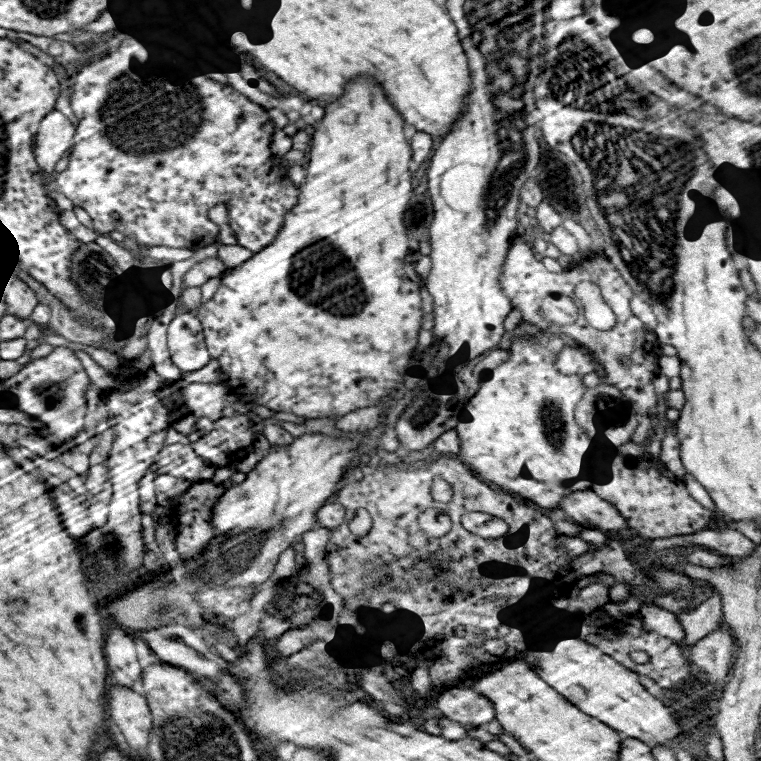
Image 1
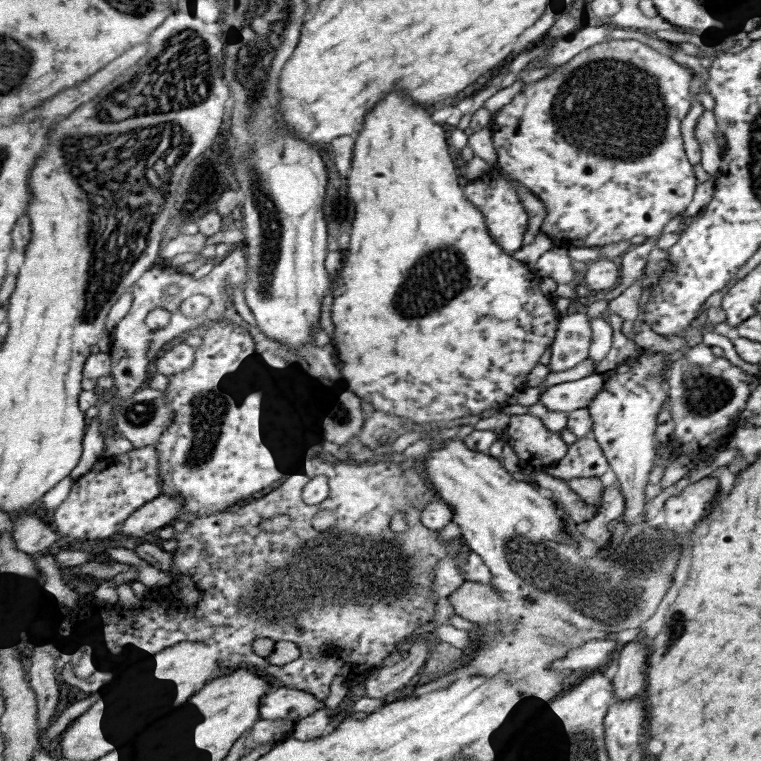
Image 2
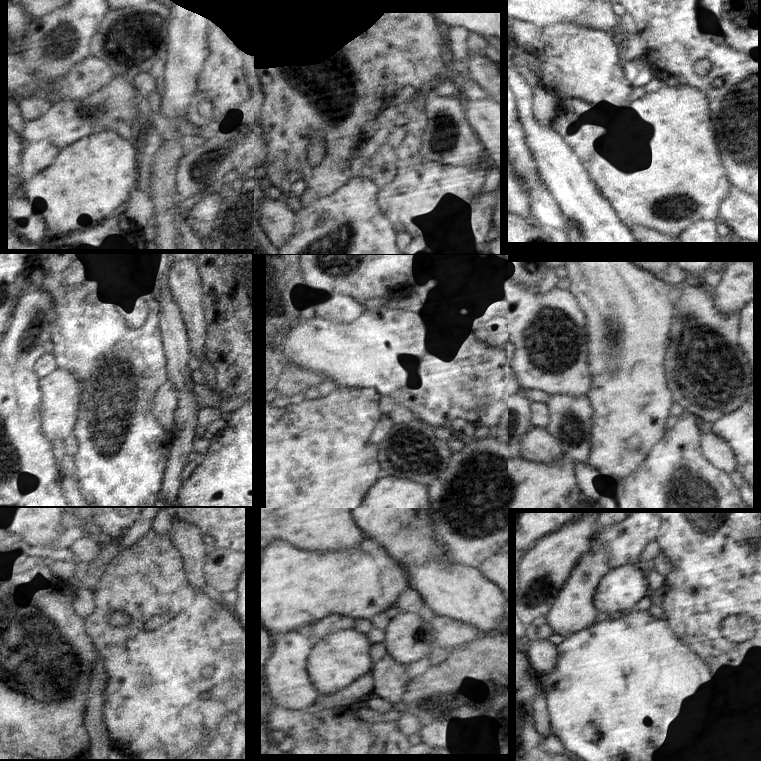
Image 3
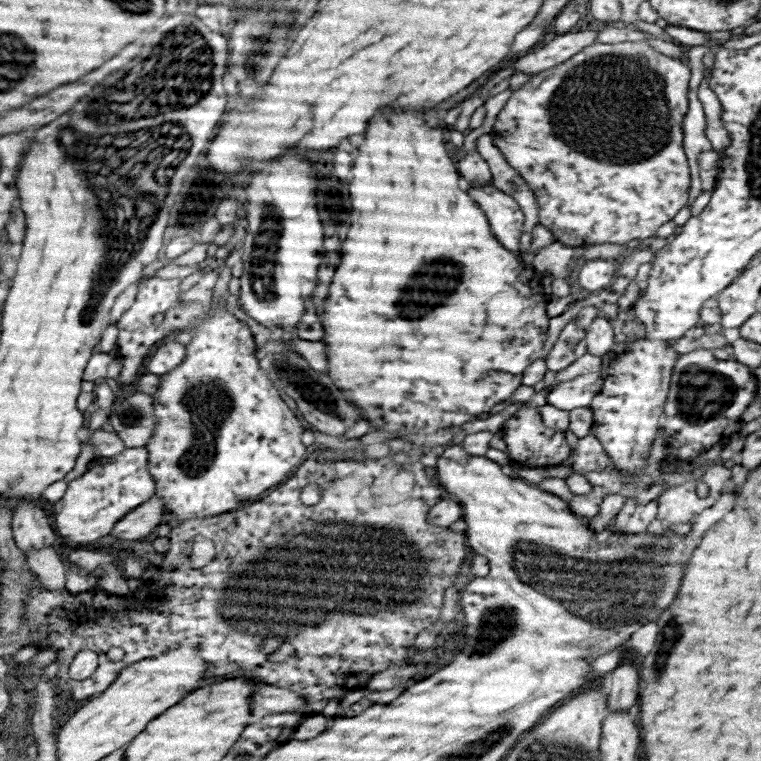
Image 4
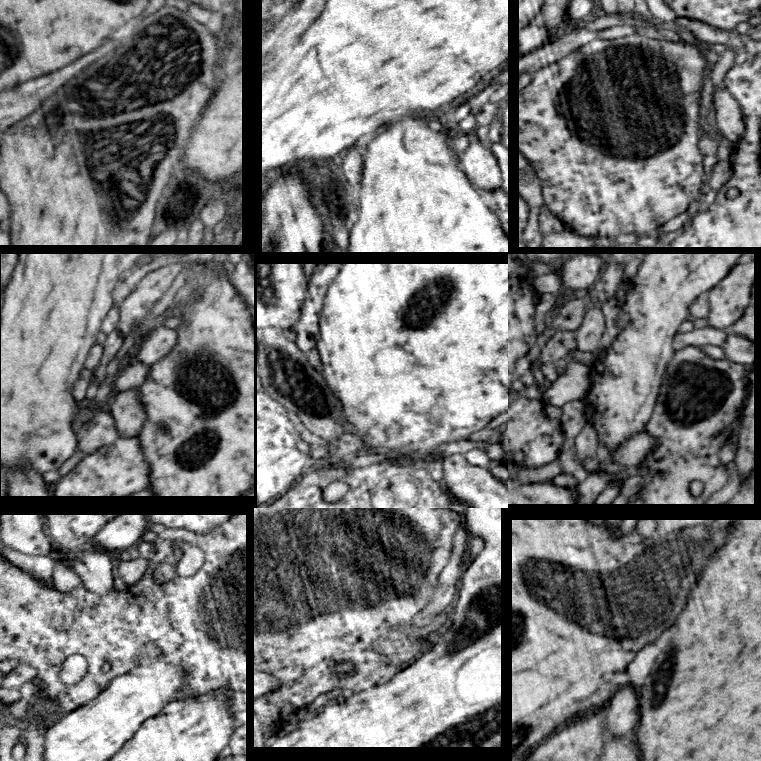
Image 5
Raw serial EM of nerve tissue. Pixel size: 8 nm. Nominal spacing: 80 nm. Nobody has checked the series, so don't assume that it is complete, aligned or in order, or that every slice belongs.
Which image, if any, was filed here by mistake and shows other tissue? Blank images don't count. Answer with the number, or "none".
3

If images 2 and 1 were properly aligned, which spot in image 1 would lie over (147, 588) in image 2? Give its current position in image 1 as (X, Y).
(613, 588)

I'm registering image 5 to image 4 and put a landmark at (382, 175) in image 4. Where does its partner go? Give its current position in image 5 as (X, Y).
(390, 173)

